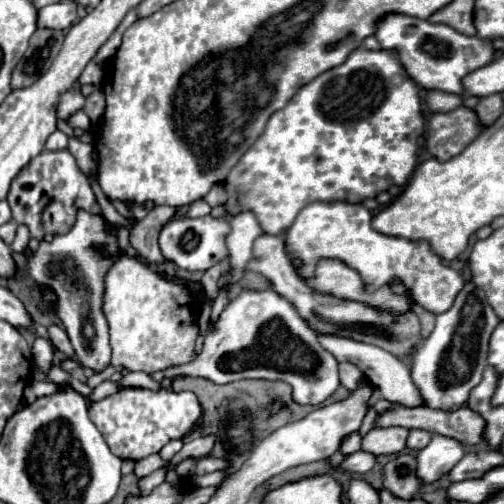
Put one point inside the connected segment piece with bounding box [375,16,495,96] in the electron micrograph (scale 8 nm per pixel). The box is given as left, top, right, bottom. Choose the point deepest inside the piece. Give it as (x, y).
(437, 57)

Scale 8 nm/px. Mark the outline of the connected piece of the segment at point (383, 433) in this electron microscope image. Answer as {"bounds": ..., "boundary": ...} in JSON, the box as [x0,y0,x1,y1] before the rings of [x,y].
{"bounds":[363,428,407,454],"boundary":[[[373,428],[363,436],[363,450],[371,454],[397,454],[405,448],[407,428]]]}

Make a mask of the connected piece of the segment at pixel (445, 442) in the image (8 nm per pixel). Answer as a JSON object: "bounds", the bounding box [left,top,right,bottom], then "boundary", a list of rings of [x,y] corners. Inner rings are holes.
{"bounds":[419,434,465,482],"boundary":[[[433,434],[431,442],[419,452],[419,478],[423,482],[435,482],[447,474],[465,454],[465,448],[459,440]]]}

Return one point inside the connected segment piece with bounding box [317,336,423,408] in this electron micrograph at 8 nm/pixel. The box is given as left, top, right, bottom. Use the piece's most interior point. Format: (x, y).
(391, 375)

